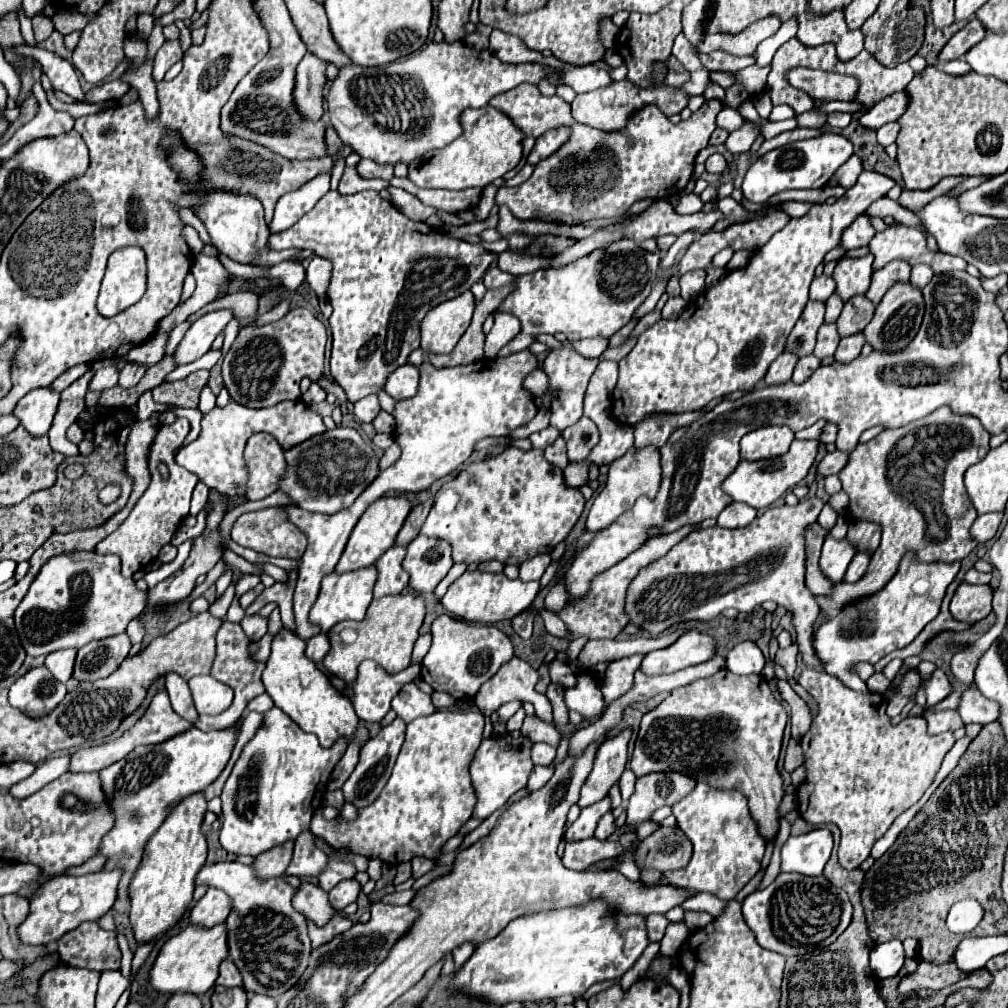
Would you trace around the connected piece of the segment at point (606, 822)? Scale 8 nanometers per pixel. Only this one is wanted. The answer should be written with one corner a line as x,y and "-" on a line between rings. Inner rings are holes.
608,812
599,820
594,832
595,838
605,840
618,829
614,824
616,819
612,815
611,812

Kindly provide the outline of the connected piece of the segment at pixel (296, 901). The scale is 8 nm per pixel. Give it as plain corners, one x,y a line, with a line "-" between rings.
309,882
301,884
293,898
293,906
317,926
325,926
335,916
335,908
329,904
327,892
319,890
319,886

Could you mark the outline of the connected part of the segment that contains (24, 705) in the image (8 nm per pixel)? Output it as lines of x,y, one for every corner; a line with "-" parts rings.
37,666
11,684
9,702
25,714
43,716
51,712
65,698
65,694
65,684
55,680
45,666

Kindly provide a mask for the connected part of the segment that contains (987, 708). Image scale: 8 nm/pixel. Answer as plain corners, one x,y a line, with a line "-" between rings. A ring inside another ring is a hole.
965,690
963,692
963,700
959,706
959,714
963,718
965,724
977,722
977,724
989,724
995,722
999,718
999,704
993,700
987,700
983,694
979,694
979,698
969,698
973,696
973,690

